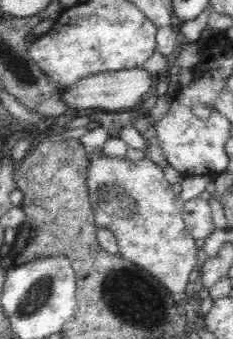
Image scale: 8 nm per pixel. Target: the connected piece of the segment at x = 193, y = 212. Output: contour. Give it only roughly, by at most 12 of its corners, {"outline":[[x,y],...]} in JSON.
{"outline":[[189,200],[182,214],[195,239],[216,230],[208,201]]}

